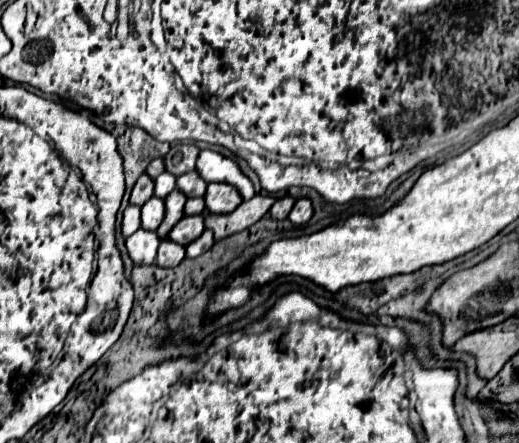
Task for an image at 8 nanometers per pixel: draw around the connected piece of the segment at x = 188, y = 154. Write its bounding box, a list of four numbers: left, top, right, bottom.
[165,144,199,176]

